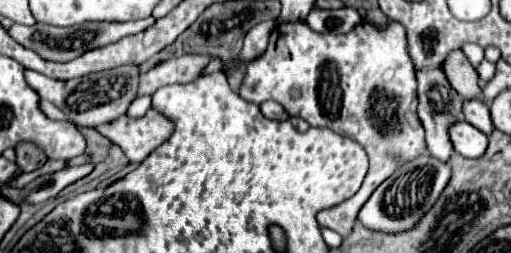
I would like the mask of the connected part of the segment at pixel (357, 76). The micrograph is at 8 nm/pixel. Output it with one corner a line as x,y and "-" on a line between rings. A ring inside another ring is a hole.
363,21
353,31
345,34
337,34
330,30
327,33
315,33
305,23
281,23
271,33
267,51
253,63
247,63
247,75
243,79
239,95
245,101
255,101
257,105
273,99
283,105
291,117
301,117
311,127
323,127
347,135
365,149
369,157
369,171
363,181
363,187
359,189
359,195
353,195
345,203
317,213
319,225
329,227
339,235
347,235
351,231
363,203
389,175
393,175
393,171
397,171
397,167
401,167
401,163
413,161
421,155
429,155
425,147
425,129
417,119
415,67
407,53
405,27
401,27
401,23
397,21
389,21
385,29

